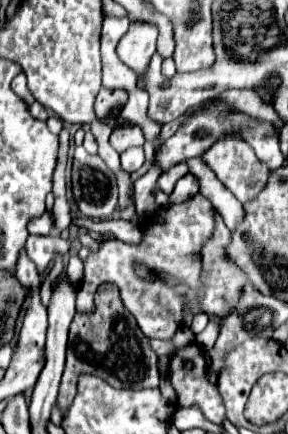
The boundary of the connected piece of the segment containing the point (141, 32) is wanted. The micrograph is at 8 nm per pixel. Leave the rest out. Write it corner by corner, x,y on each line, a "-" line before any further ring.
133,21
129,31
121,37
117,45
119,59
129,65
133,71
141,73
149,63
149,57
155,53
157,25
145,21

